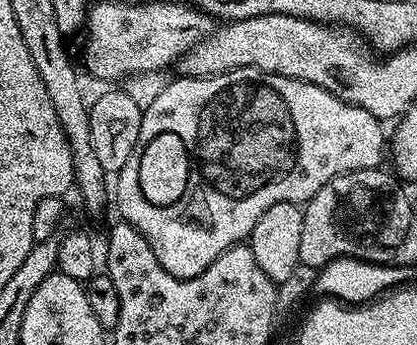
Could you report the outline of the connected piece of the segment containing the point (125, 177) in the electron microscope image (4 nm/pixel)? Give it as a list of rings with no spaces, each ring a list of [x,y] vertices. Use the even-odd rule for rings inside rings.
[[[234,68],[216,76],[185,76],[180,75],[179,80],[172,79],[157,94],[153,106],[143,109],[141,118],[141,134],[137,134],[137,146],[133,146],[133,154],[129,154],[129,162],[117,173],[113,184],[113,204],[119,207],[124,221],[134,226],[145,238],[161,266],[169,274],[182,280],[193,278],[201,274],[215,261],[218,256],[225,254],[225,250],[244,243],[250,237],[253,226],[257,226],[257,218],[269,210],[277,202],[289,202],[300,206],[306,205],[308,200],[325,186],[334,176],[343,172],[353,172],[356,168],[378,168],[385,160],[385,153],[389,148],[389,140],[383,136],[384,125],[369,110],[358,108],[356,104],[345,102],[337,98],[329,90],[321,86],[313,86],[309,82],[301,82],[297,78],[285,78],[272,72],[263,72],[260,68]]]

